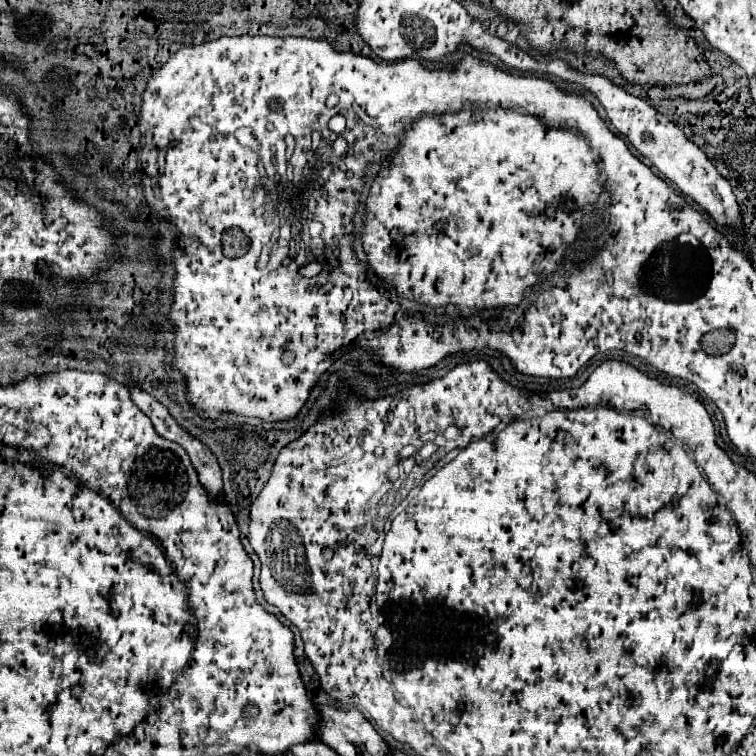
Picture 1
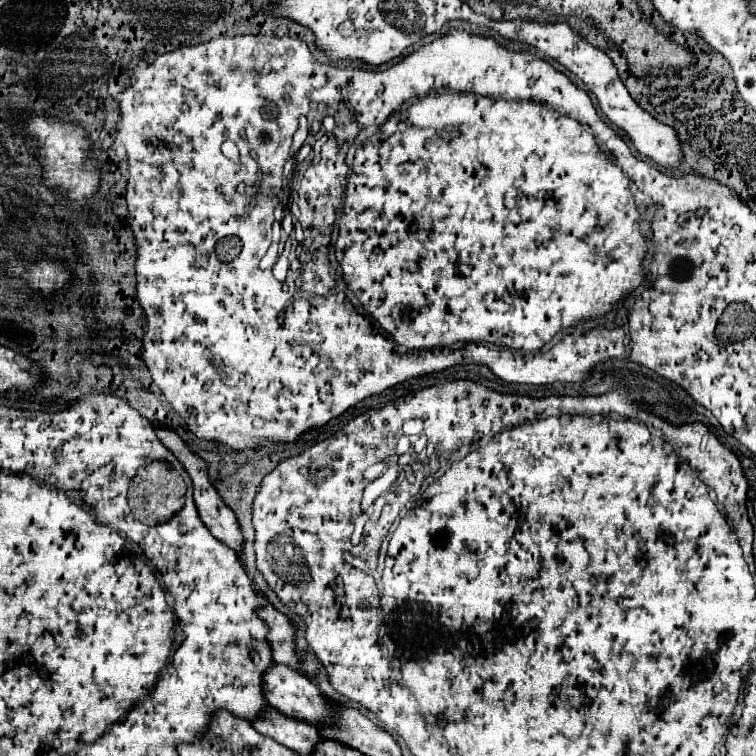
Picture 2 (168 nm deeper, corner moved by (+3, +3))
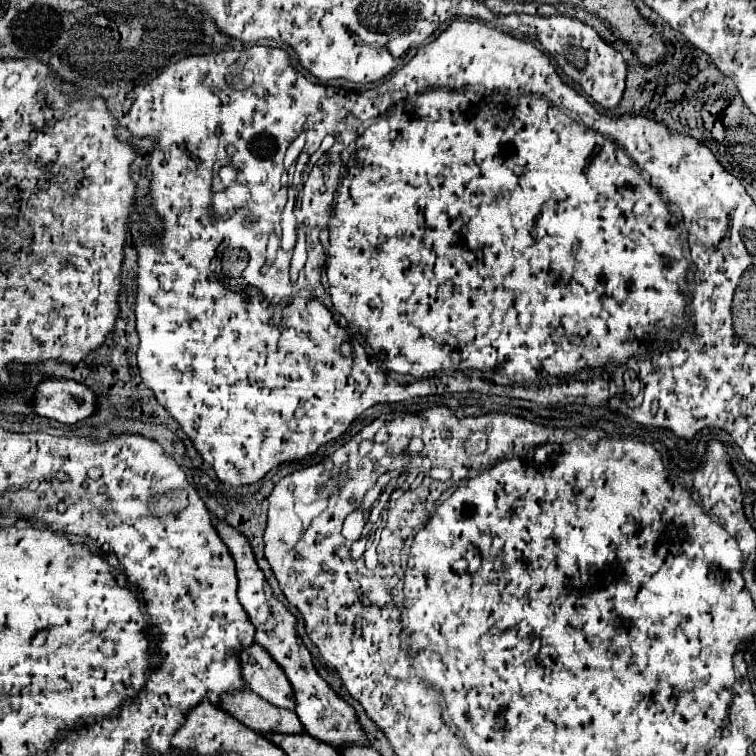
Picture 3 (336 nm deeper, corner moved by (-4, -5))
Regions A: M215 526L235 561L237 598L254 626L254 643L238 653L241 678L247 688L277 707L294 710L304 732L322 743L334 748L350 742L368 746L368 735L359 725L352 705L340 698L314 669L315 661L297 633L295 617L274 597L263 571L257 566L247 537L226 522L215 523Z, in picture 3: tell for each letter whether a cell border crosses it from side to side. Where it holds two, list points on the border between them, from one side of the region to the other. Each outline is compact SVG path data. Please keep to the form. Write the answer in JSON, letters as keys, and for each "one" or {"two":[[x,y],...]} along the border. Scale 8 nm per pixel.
{"A":{"two":[[254,642],[256,641],[283,671],[292,689],[295,703],[293,705],[294,709]]}}

